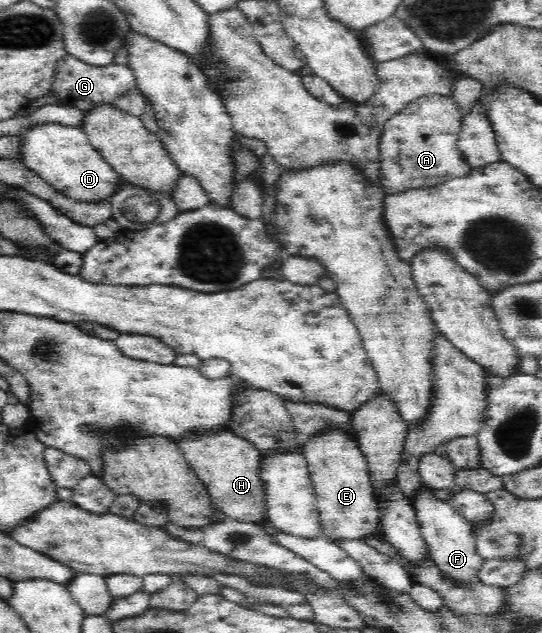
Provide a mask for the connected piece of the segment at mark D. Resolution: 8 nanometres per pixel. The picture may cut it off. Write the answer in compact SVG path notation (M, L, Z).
M48 125L22 136L22 139L26 142L26 158L22 162L56 192L76 204L111 205L114 196L124 187L123 178L90 143L88 133L80 128Z

